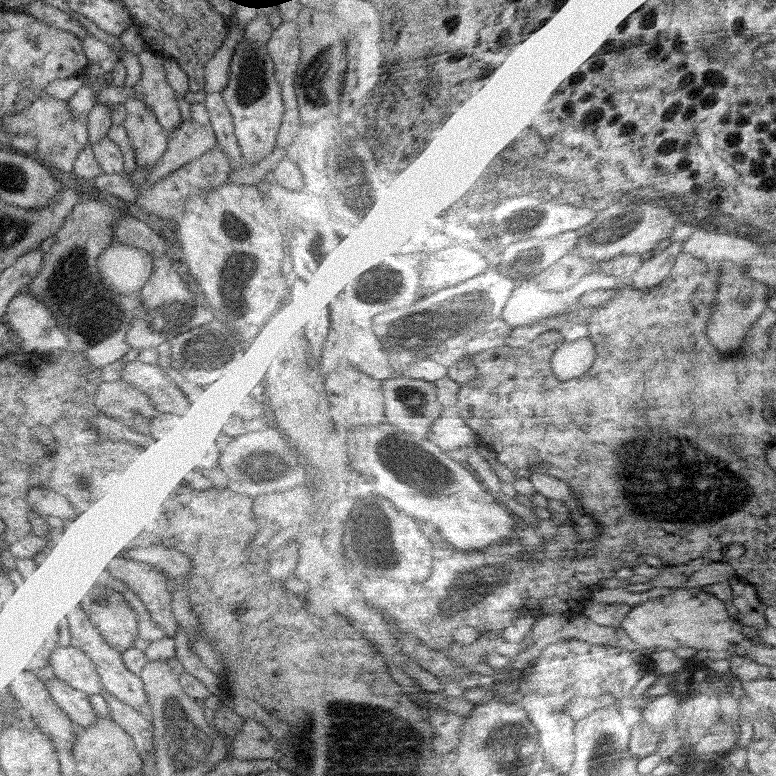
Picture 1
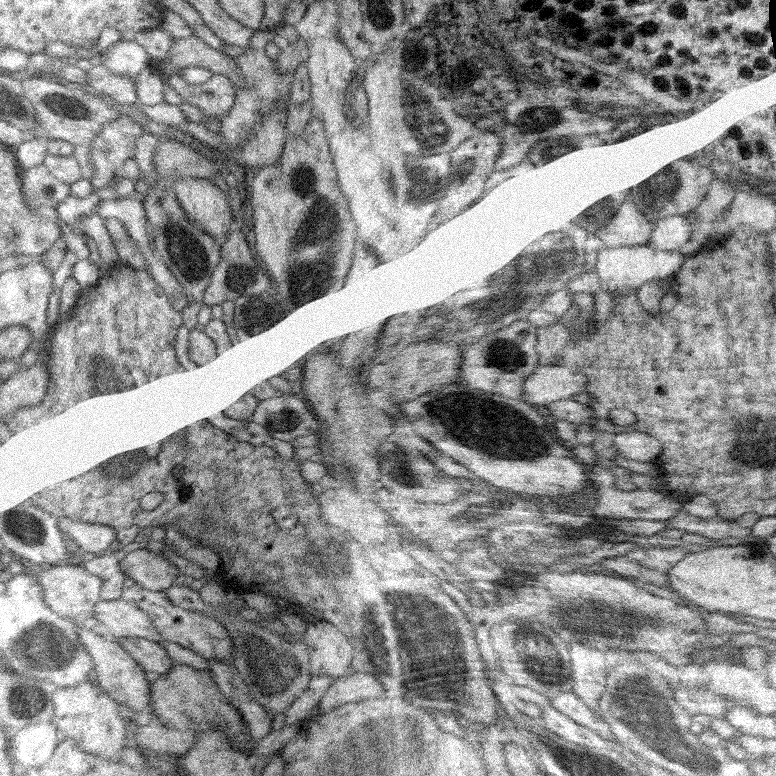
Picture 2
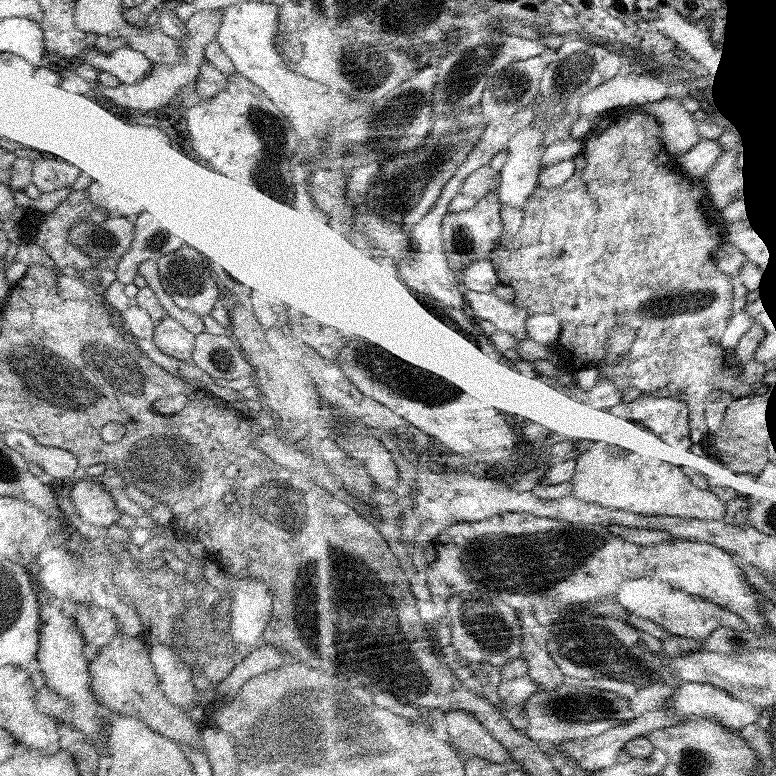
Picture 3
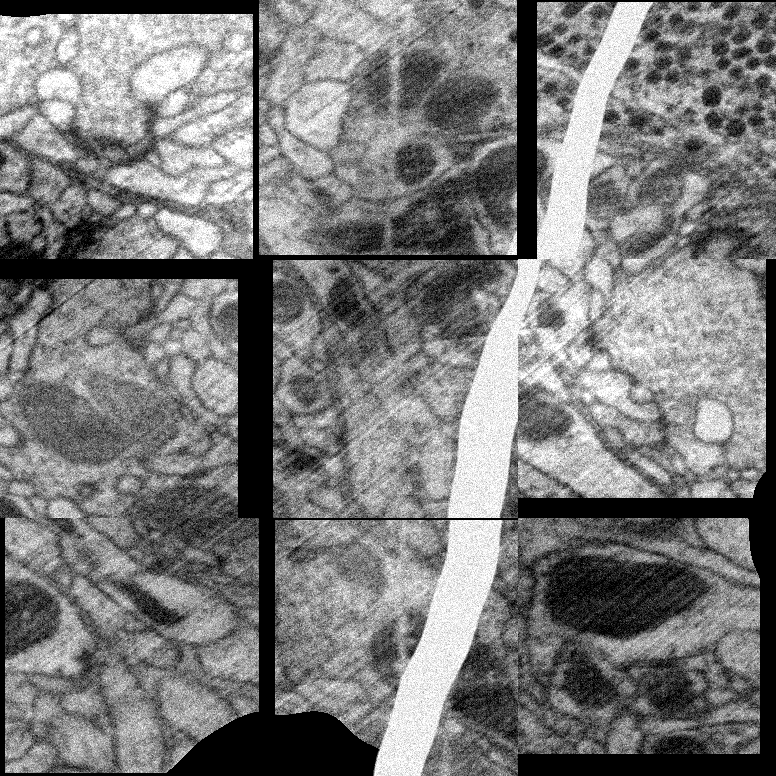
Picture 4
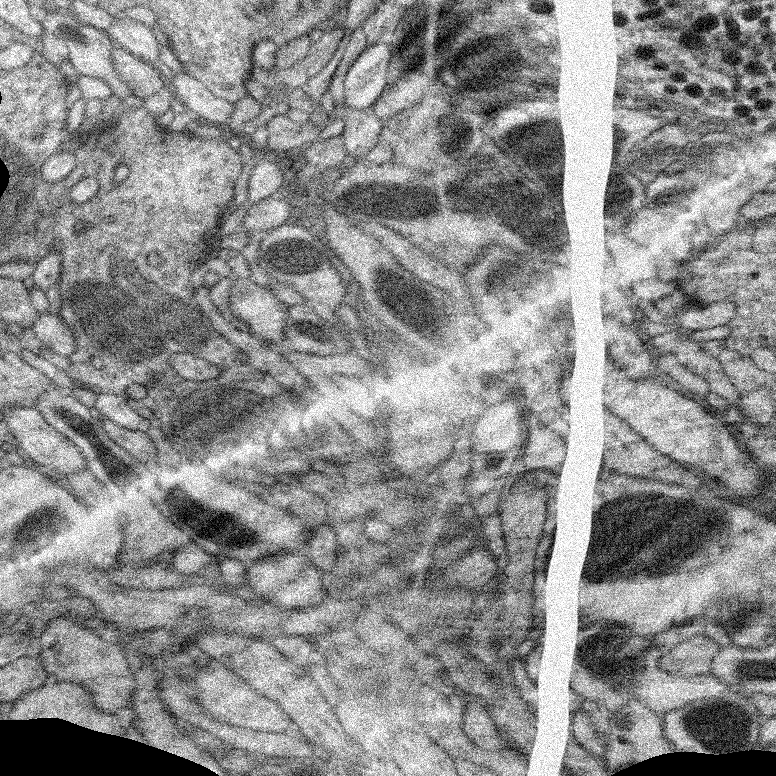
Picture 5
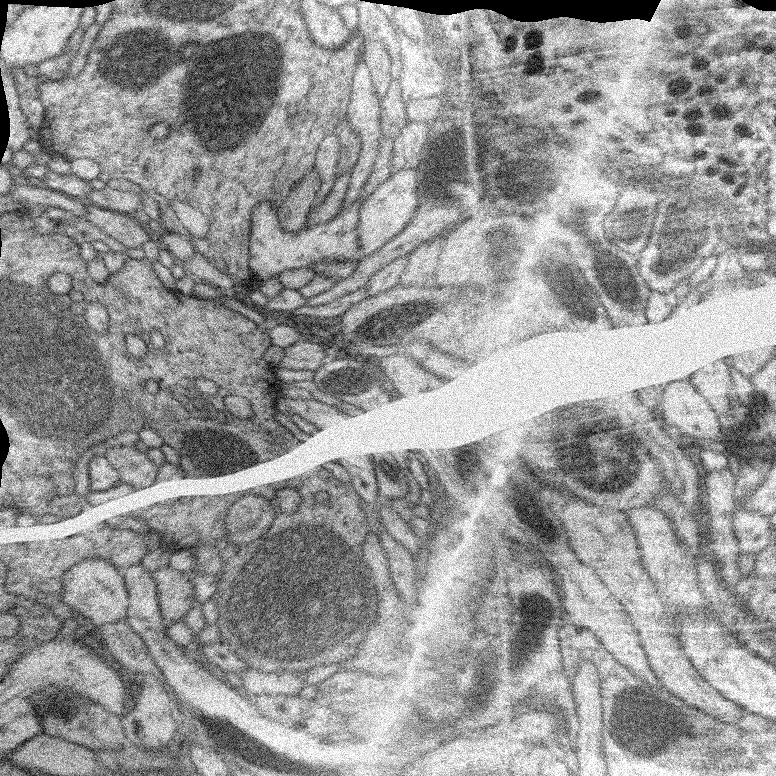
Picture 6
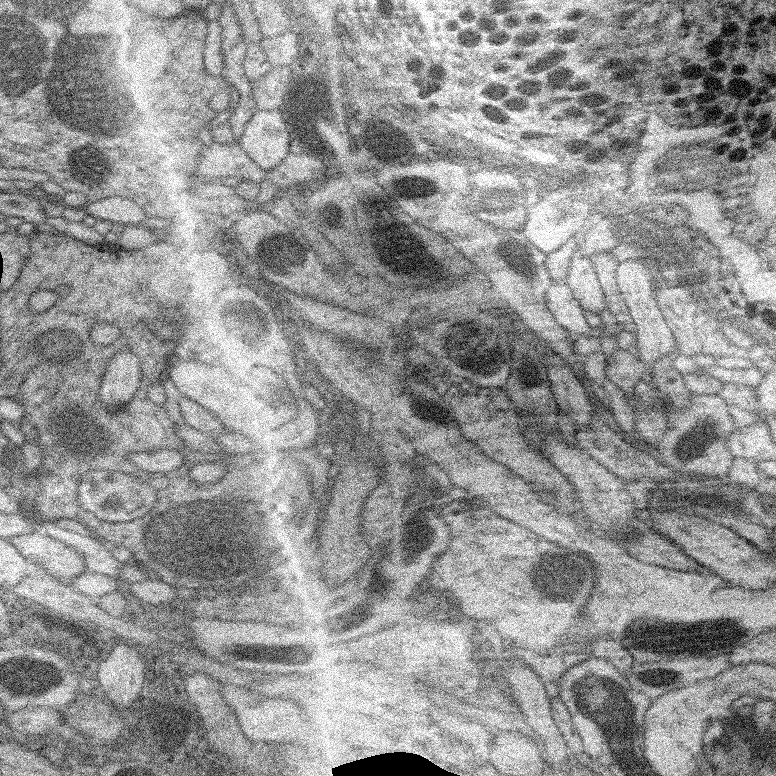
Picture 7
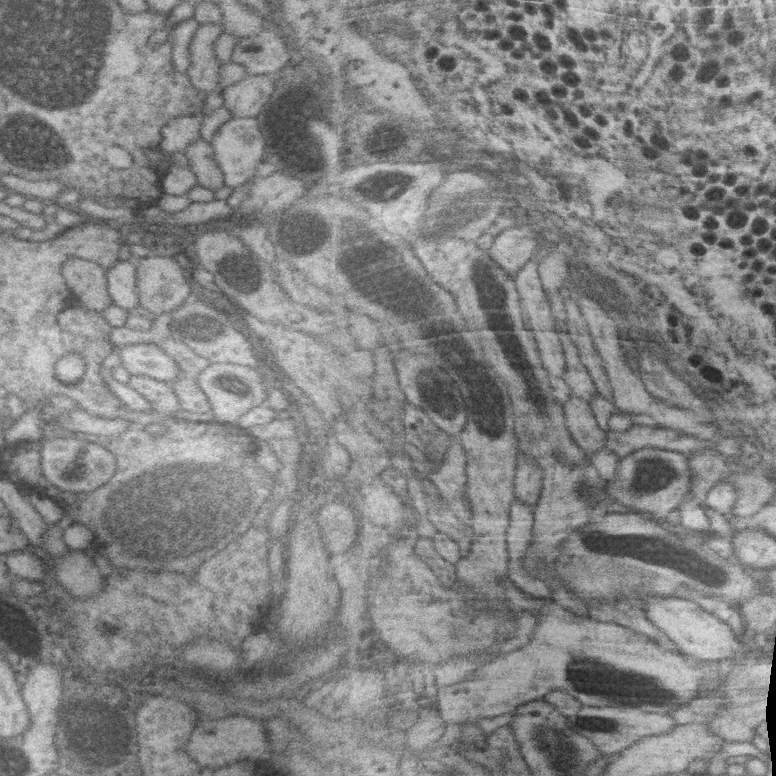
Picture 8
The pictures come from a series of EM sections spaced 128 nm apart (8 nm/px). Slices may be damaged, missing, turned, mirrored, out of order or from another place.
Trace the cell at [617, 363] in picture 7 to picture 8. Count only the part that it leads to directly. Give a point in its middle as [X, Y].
[660, 437]

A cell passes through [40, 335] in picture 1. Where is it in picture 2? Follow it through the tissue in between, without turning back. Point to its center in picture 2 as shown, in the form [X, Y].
[132, 216]

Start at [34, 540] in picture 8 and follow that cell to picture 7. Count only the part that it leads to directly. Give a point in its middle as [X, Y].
[99, 561]

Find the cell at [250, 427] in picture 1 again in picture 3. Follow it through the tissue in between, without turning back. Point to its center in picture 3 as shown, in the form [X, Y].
[194, 324]

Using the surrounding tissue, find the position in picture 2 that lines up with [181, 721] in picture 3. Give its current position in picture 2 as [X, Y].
[270, 758]

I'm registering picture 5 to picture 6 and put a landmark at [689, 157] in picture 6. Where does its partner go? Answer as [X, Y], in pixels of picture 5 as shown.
[718, 107]

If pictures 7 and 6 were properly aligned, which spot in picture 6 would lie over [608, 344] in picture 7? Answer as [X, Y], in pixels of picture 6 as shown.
[749, 461]

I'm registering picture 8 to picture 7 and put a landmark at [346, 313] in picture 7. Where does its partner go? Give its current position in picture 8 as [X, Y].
[308, 324]

